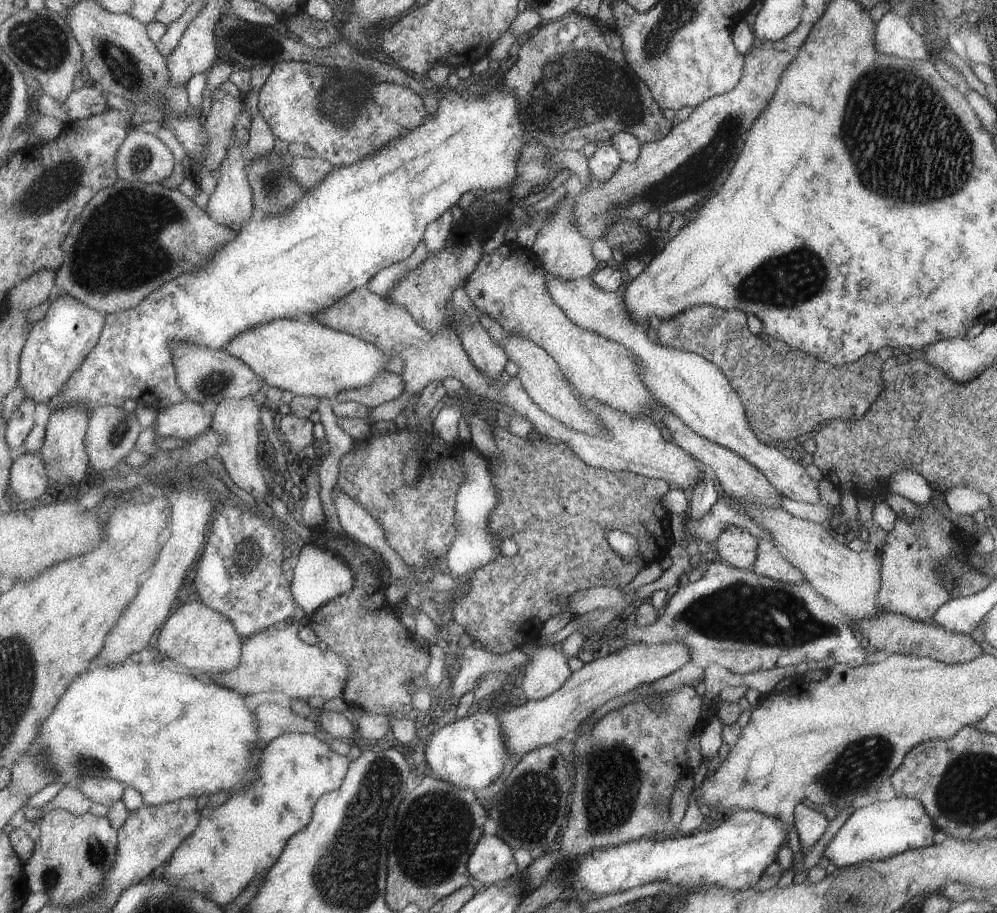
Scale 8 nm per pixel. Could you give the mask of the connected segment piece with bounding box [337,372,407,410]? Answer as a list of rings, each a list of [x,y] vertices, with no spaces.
[[[383,372],[379,378],[375,378],[373,384],[361,388],[361,390],[347,390],[347,392],[341,392],[337,396],[337,402],[339,404],[347,404],[347,402],[359,402],[359,404],[365,404],[369,406],[371,410],[387,404],[387,402],[393,402],[397,398],[401,398],[407,390],[407,382],[403,376],[395,376],[395,374],[389,374],[389,372]]]

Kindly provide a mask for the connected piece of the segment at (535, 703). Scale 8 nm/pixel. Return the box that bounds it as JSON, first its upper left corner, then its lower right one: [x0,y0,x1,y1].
[499,642,691,760]

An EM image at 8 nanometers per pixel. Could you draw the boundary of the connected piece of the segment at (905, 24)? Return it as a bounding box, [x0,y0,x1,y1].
[875,12,931,60]

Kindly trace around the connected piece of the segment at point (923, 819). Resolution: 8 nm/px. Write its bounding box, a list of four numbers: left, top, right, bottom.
[821,798,937,868]

